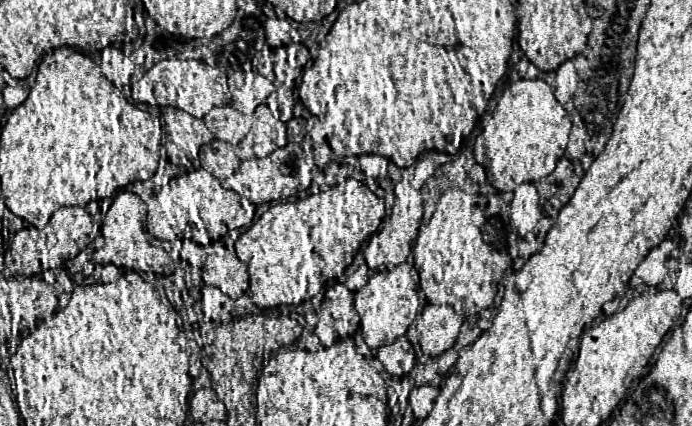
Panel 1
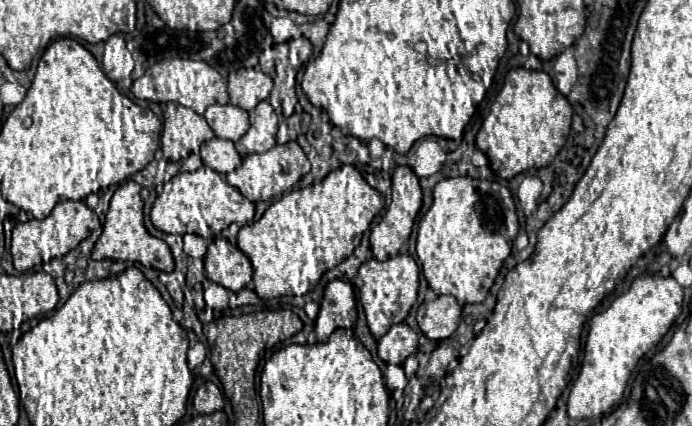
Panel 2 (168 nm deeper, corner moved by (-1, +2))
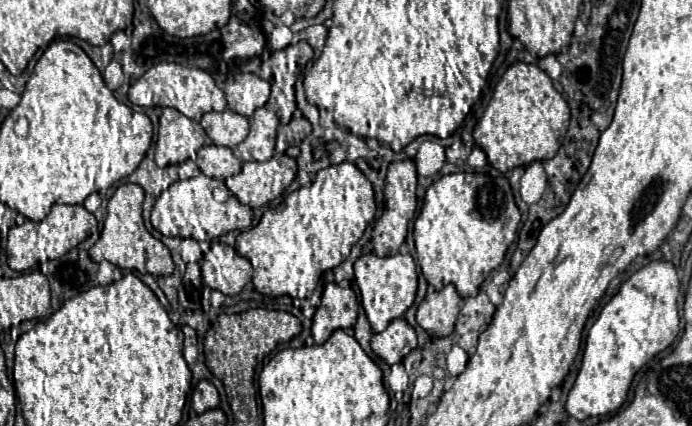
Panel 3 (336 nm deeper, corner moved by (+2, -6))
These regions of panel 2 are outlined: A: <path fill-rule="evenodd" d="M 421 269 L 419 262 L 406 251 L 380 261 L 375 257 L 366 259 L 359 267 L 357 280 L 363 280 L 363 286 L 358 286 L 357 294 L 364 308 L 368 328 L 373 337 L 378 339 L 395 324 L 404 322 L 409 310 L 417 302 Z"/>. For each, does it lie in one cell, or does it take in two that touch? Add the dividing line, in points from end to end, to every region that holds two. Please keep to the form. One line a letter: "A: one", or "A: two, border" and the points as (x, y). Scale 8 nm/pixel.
A: one

